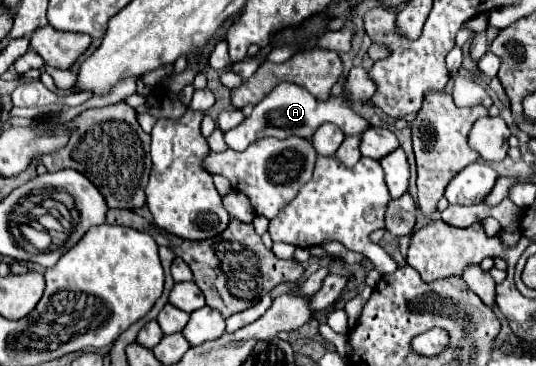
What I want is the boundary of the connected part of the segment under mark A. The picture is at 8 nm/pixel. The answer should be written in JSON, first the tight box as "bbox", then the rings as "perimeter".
{"bbox":[225,83,367,151],"perimeter":[[[279,83],[277,87],[273,87],[269,91],[267,97],[261,99],[261,103],[257,103],[253,107],[253,113],[241,125],[237,125],[225,133],[225,143],[235,151],[243,151],[253,141],[263,139],[263,137],[287,139],[289,135],[295,135],[295,137],[303,137],[303,139],[311,141],[313,133],[323,123],[335,123],[337,127],[341,127],[341,131],[345,135],[359,133],[367,127],[367,121],[353,109],[353,103],[347,97],[331,95],[329,99],[317,99],[307,89],[303,89],[295,83]]]}

